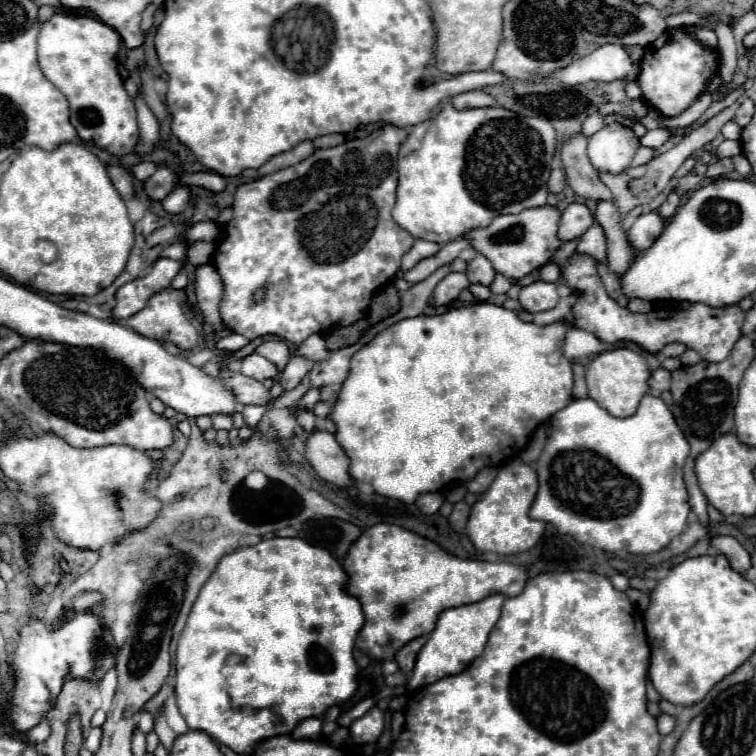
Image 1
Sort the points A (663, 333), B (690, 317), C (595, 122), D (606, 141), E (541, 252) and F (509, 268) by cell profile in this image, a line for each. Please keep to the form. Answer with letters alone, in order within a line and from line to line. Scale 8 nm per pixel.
A B
C
D
E F

